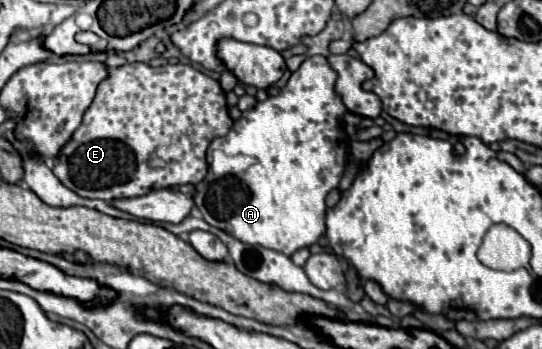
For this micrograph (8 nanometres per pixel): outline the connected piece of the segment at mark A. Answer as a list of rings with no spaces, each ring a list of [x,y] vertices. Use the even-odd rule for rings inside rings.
[[[321,55],[307,57],[299,71],[295,71],[289,83],[283,87],[281,95],[259,101],[253,109],[243,111],[241,119],[233,123],[231,131],[225,137],[217,137],[211,141],[209,149],[233,149],[227,153],[239,153],[237,143],[221,143],[221,141],[241,141],[241,153],[257,153],[257,165],[249,167],[237,175],[215,179],[207,175],[201,183],[195,185],[193,201],[201,211],[203,219],[233,235],[235,239],[261,245],[273,251],[281,251],[285,255],[293,255],[301,247],[311,247],[325,233],[325,197],[331,189],[339,185],[343,169],[347,165],[347,145],[349,137],[341,131],[341,117],[345,115],[345,105],[341,97],[335,93],[337,73],[329,67],[327,59]]]

